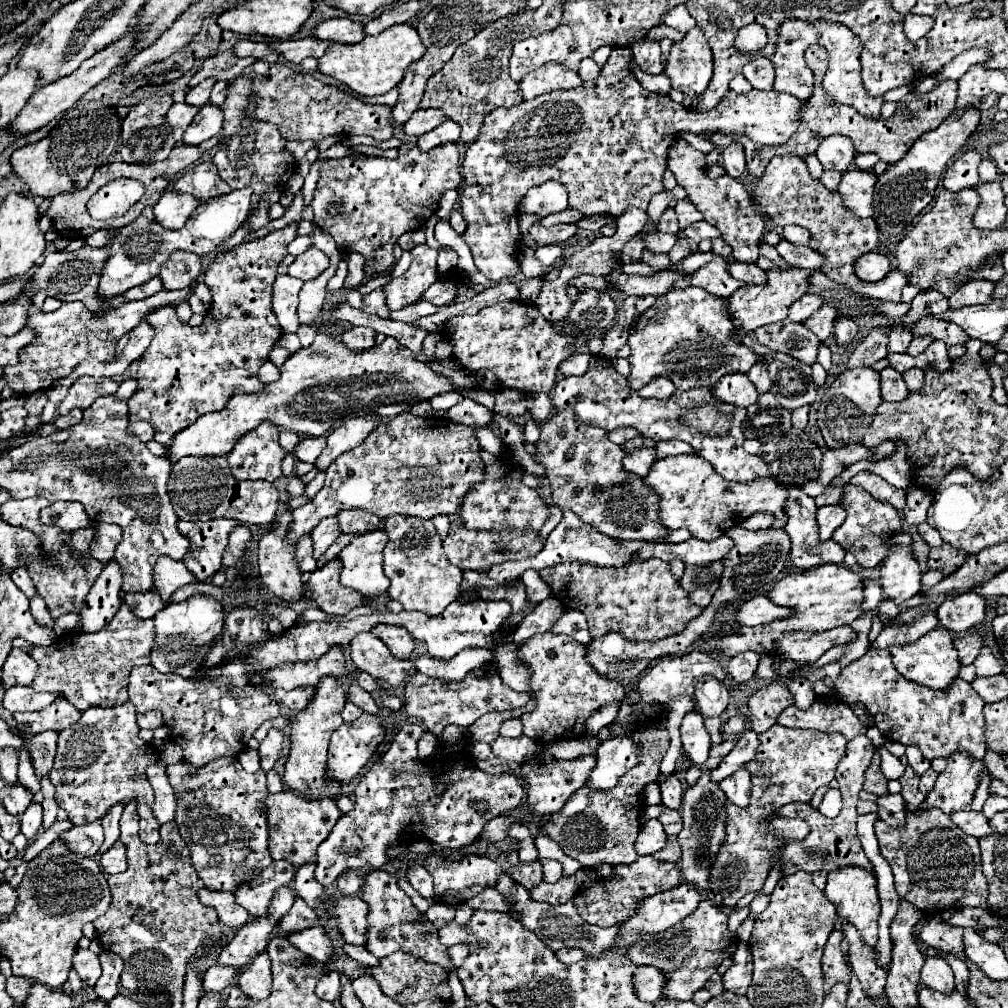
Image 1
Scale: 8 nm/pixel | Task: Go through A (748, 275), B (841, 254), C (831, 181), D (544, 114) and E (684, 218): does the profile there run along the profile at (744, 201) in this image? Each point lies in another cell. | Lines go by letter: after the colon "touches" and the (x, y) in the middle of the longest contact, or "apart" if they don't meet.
A: touches (743, 261)
B: touches (757, 206)
C: apart
D: touches (667, 152)
E: touches (696, 207)

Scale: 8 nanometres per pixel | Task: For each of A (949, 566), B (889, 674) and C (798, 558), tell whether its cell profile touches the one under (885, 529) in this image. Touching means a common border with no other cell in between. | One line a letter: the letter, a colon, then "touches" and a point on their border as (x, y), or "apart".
A: apart
B: apart
C: touches (838, 543)

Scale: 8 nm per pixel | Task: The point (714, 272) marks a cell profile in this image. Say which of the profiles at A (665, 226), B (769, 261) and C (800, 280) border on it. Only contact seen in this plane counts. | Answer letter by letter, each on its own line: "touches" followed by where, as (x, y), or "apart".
A: apart
B: apart
C: touches (735, 291)

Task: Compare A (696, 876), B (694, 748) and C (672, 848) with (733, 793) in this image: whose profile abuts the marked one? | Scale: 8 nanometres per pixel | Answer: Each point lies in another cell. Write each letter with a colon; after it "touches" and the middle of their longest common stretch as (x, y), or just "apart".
A: touches (723, 791)
B: apart
C: apart

